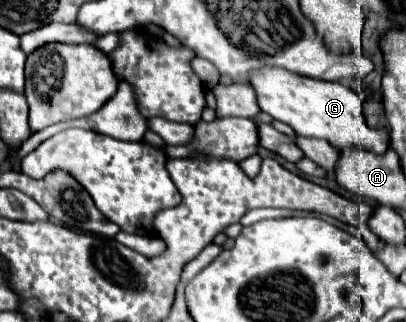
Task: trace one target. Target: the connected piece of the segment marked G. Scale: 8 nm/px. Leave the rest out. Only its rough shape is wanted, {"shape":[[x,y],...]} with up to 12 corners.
{"shape":[[280,67],[250,73],[258,107],[298,135],[384,153],[360,95]]}

